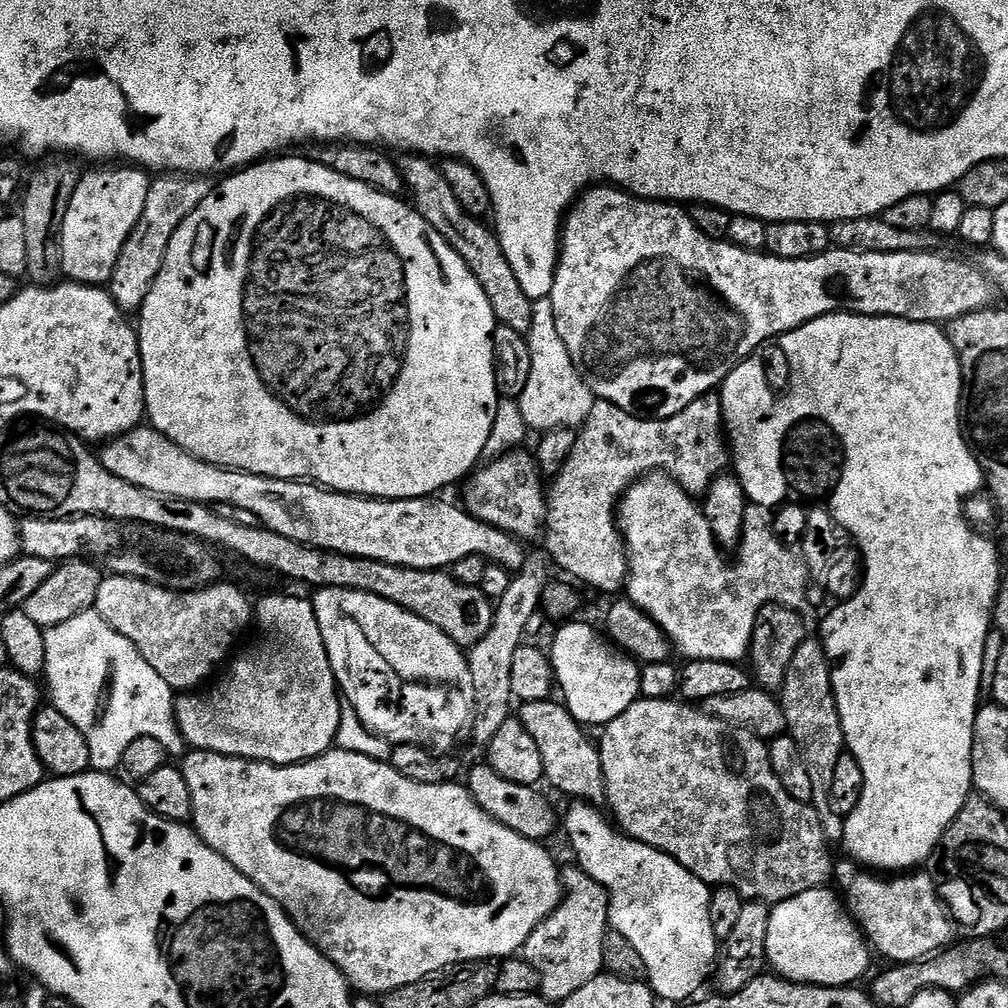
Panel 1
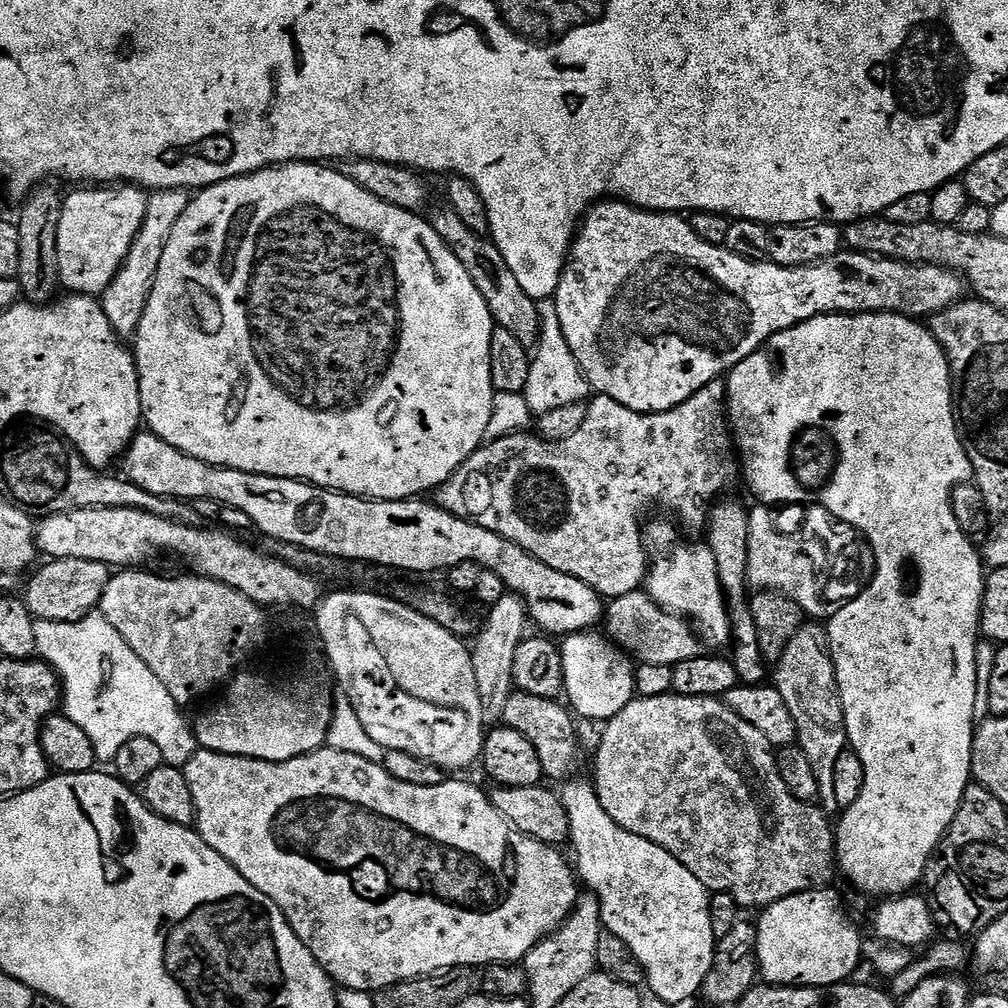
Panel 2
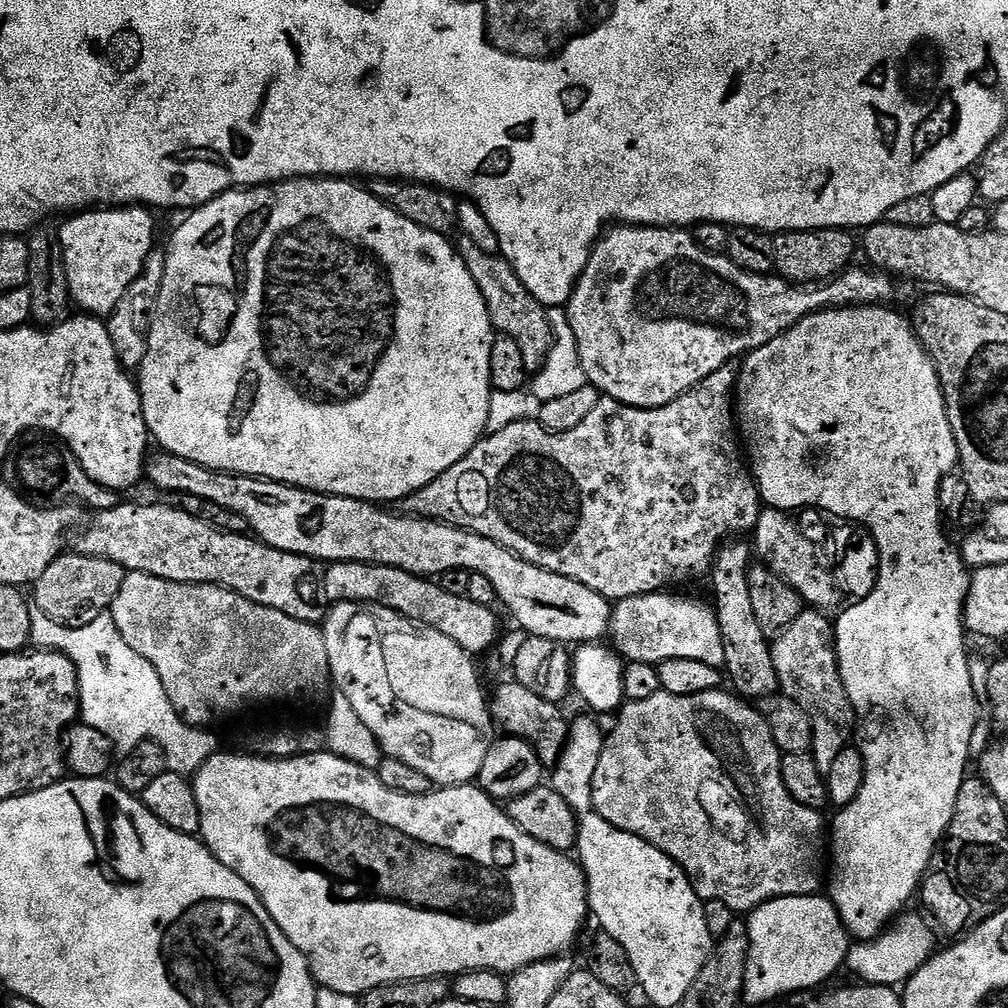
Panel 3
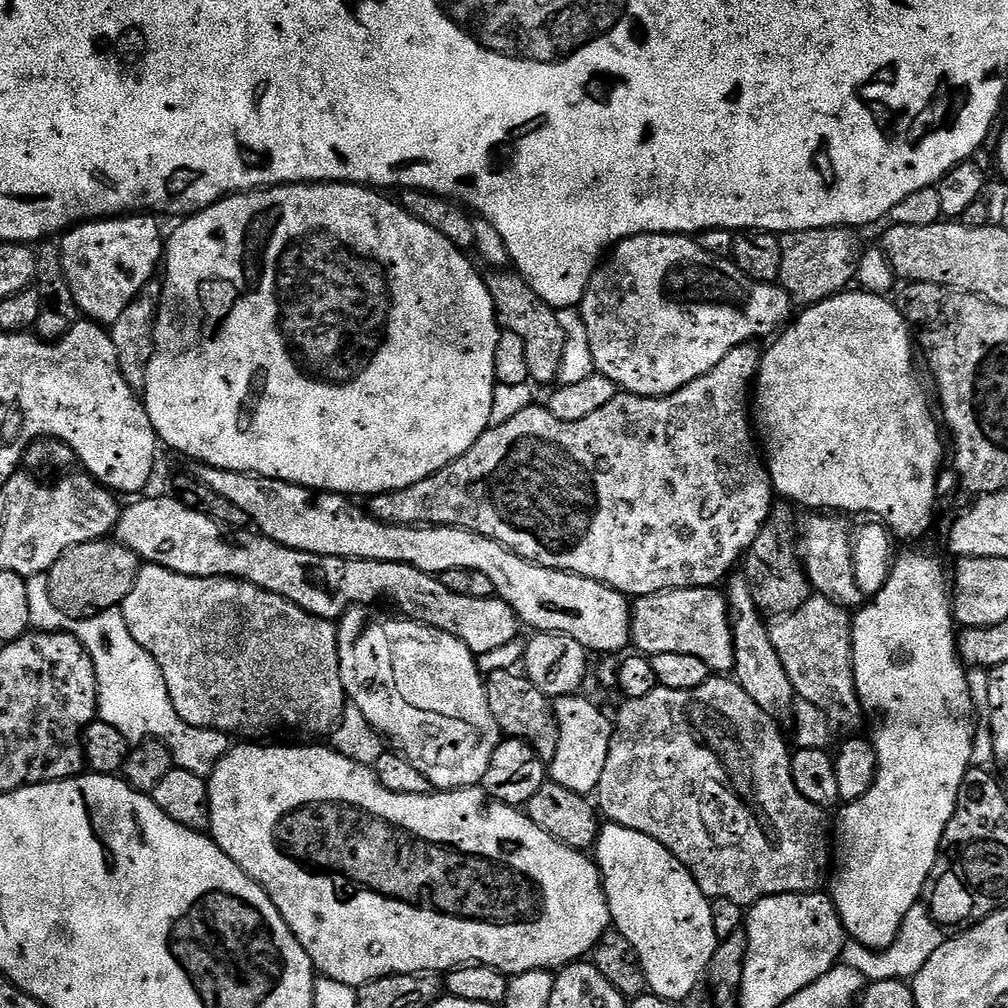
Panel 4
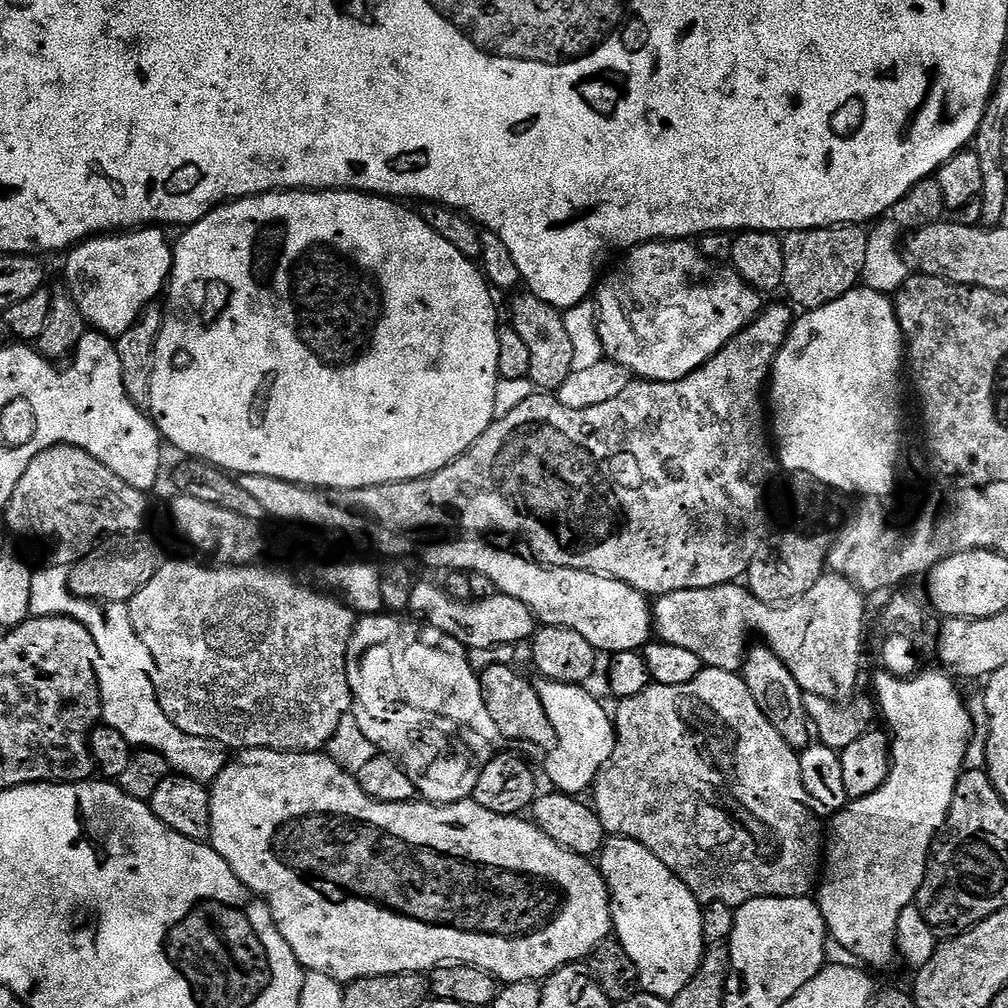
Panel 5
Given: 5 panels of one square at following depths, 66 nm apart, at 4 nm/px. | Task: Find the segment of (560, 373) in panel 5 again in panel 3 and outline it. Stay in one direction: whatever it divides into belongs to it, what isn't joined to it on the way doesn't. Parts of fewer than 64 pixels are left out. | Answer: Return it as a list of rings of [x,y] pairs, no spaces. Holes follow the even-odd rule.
[[[465,234],[459,238],[460,257],[466,270],[470,270],[470,278],[474,278],[486,302],[486,310],[492,319],[493,329],[497,333],[514,338],[514,342],[518,342],[529,374],[539,372],[552,349],[552,327],[548,321],[548,309],[538,302],[538,298],[534,298],[534,294],[530,294],[530,290],[526,290],[526,286],[520,281],[516,271],[503,256],[495,252],[484,252]]]

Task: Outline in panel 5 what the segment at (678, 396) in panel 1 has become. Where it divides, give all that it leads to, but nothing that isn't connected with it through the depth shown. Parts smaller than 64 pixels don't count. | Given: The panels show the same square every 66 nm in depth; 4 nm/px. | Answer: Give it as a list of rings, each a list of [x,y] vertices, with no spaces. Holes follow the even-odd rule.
[[[652,240],[649,244],[640,244],[638,247],[631,249],[623,257],[624,261],[609,274],[608,277],[601,279],[594,289],[594,307],[596,309],[596,329],[600,335],[600,344],[604,347],[604,356],[611,363],[617,364],[625,372],[641,380],[652,380],[655,384],[658,382],[678,382],[686,378],[694,370],[701,368],[707,360],[712,360],[726,342],[730,342],[740,333],[743,328],[751,324],[762,311],[761,293],[745,282],[745,280],[736,273],[736,269],[731,266],[719,268],[716,264],[711,264],[698,249],[695,243],[687,240]]]

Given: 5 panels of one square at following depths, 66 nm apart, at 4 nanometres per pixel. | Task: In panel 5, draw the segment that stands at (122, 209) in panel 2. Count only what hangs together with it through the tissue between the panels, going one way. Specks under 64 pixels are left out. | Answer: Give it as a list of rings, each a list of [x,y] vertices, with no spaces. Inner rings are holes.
[[[145,226],[119,234],[100,234],[77,244],[67,253],[66,292],[78,306],[85,325],[117,338],[144,316],[144,307],[151,300],[161,299],[172,274],[173,245],[170,240],[168,244],[164,232],[160,226]]]

